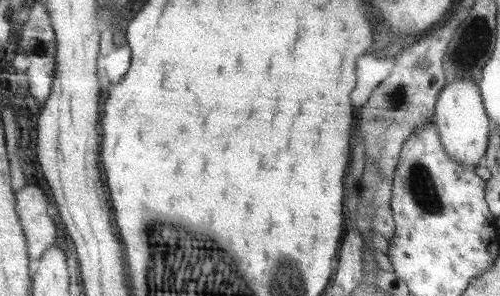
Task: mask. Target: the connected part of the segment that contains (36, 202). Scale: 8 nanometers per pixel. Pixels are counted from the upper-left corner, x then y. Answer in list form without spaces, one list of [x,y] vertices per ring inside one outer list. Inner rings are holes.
[[[26,185],[18,191],[18,213],[22,217],[32,263],[40,263],[46,251],[56,247],[58,229],[48,215],[48,195],[38,185]]]

